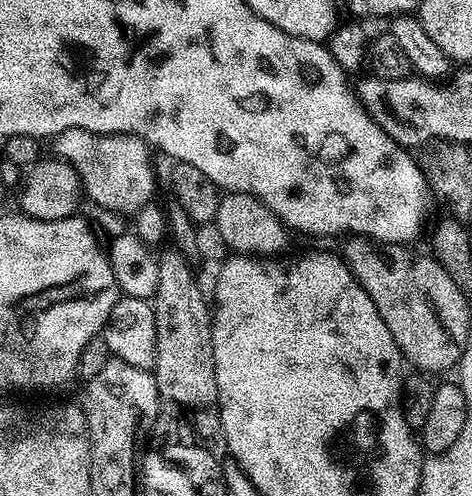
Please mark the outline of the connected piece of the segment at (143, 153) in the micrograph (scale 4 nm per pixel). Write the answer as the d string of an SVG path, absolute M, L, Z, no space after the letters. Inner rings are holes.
M85 129L62 131L51 138L57 158L66 162L78 175L85 198L101 205L108 213L135 215L153 204L156 193L156 169L152 166L153 150L141 137L121 133L91 133Z

